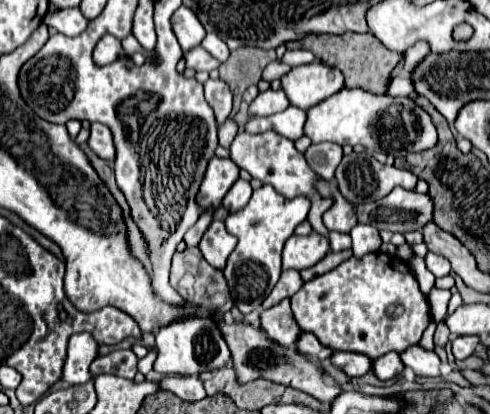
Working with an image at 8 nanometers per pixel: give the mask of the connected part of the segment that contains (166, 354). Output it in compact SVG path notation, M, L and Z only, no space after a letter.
M194 317L188 321L162 327L156 333L156 347L158 357L154 361L154 371L162 375L200 375L206 371L222 369L230 361L228 345L222 339L222 333L218 333L218 327L212 319Z

